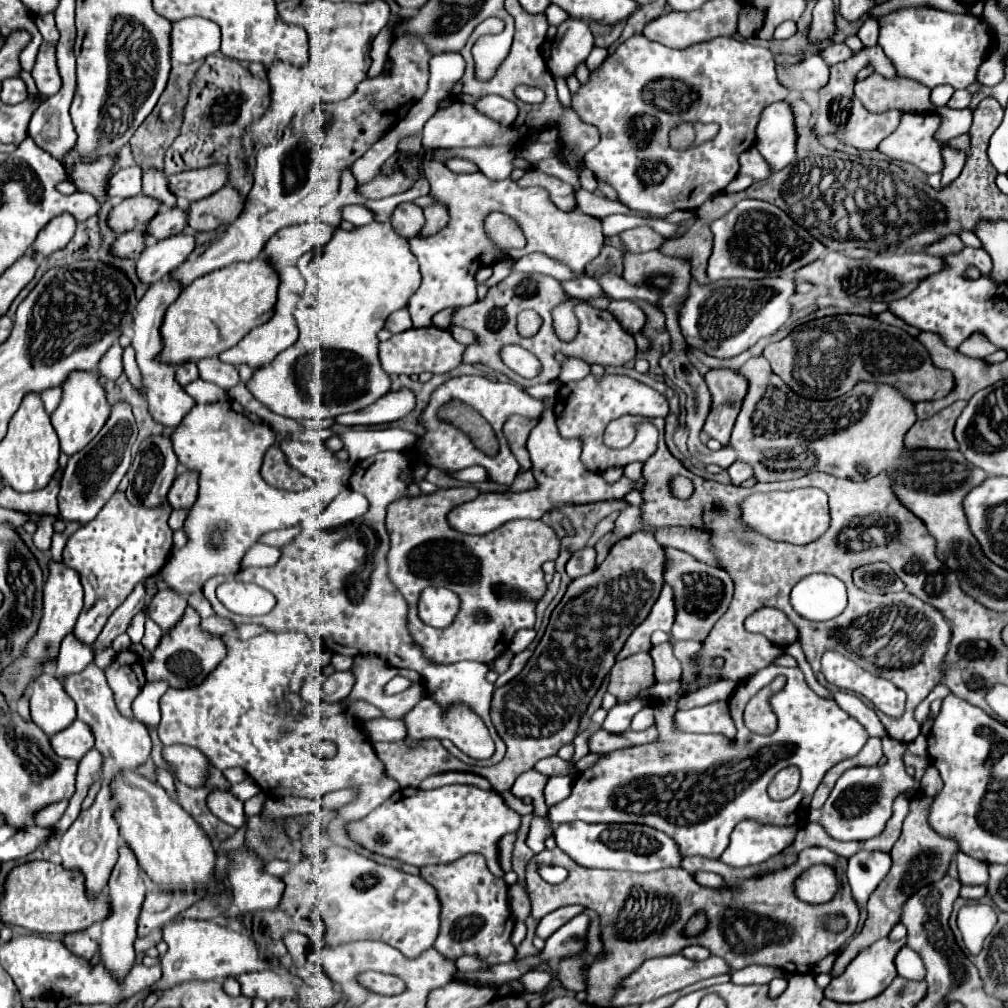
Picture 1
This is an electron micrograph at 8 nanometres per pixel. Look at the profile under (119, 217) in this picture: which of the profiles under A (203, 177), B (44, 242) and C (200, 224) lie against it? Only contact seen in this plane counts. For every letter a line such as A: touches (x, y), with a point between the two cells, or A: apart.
A: apart
B: apart
C: apart

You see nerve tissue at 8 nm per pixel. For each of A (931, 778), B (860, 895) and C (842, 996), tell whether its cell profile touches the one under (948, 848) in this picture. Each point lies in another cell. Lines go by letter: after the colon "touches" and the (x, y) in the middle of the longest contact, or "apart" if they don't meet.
A: touches (926, 793)
B: touches (881, 880)
C: touches (858, 953)

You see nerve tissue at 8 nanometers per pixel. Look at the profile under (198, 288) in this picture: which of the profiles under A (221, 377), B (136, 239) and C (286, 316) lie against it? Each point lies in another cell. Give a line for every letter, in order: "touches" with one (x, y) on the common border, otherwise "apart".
A: touches (206, 357)
B: apart
C: touches (246, 334)

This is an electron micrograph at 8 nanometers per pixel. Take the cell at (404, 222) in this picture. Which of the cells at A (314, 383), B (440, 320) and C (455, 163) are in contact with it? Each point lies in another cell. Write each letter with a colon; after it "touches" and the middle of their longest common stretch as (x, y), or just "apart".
A: touches (397, 232)
B: apart
C: apart

